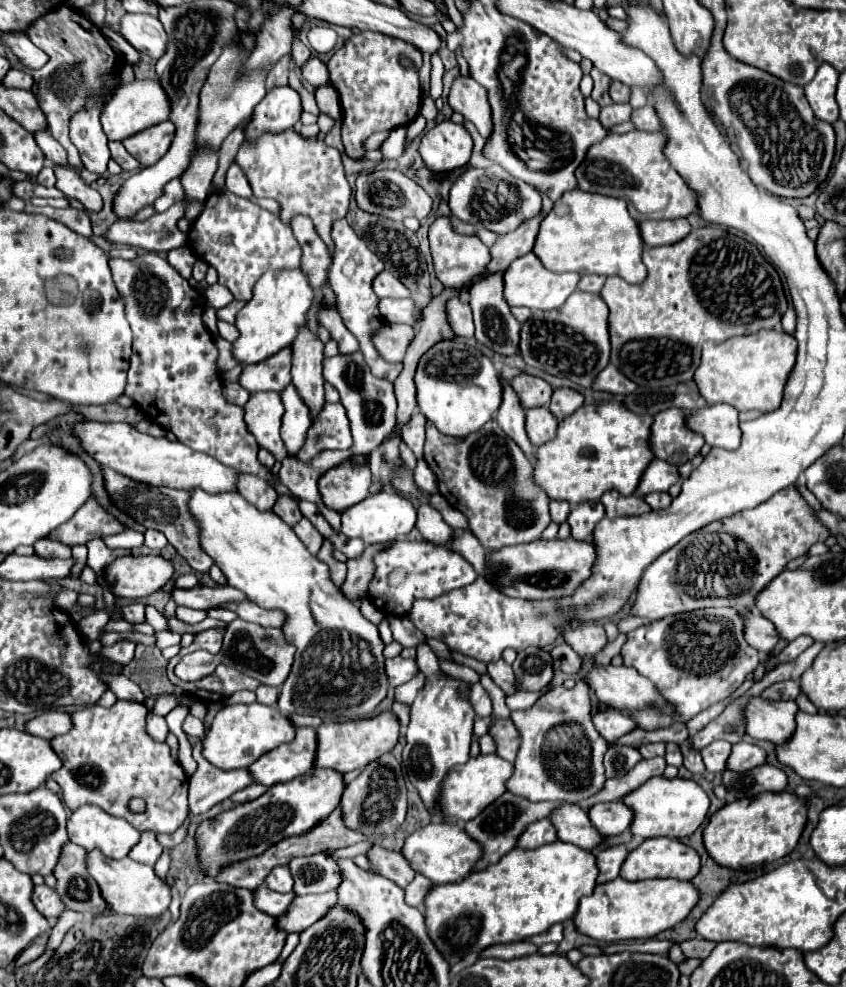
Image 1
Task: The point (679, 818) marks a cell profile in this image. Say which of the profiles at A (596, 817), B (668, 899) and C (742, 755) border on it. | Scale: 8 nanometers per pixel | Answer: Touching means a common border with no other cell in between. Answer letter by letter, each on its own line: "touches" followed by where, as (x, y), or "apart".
A: touches (630, 810)
B: apart
C: apart

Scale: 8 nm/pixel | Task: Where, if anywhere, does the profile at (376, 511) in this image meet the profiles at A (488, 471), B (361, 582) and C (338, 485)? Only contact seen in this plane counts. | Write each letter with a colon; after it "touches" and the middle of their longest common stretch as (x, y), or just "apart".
A: apart
B: touches (378, 543)
C: touches (357, 502)

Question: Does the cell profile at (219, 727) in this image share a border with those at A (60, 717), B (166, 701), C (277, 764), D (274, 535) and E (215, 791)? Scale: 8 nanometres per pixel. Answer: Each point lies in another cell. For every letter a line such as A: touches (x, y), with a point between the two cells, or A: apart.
A: apart
B: apart
C: touches (274, 747)
D: touches (280, 711)
E: touches (217, 766)

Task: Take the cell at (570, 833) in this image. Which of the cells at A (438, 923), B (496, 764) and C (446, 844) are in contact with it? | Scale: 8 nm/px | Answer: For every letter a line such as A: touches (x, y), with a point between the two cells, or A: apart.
A: touches (575, 844)
B: apart
C: apart

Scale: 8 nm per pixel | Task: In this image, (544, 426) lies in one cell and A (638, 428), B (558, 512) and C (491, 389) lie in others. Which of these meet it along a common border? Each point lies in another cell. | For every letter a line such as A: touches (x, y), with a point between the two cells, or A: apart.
A: touches (553, 438)
B: apart
C: apart

